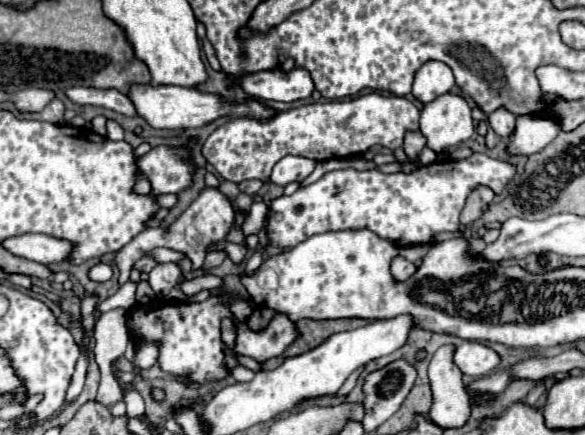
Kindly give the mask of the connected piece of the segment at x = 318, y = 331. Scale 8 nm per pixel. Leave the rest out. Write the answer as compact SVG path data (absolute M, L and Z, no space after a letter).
M334 319L334 321L298 321L296 323L296 331L298 337L296 341L278 357L272 357L268 361L262 361L260 367L262 369L276 369L278 365L282 365L284 359L294 357L294 355L302 355L314 347L318 347L320 343L324 343L330 335L340 333L340 331L350 331L356 327L364 327L368 325L368 319Z

